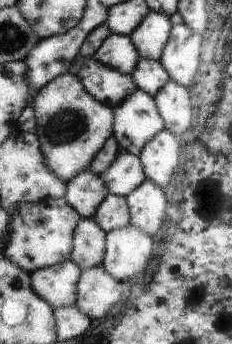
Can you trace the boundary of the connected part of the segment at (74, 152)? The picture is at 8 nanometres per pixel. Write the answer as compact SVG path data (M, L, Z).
M75 74L57 76L40 89L31 102L37 118L36 136L40 152L50 172L67 184L90 168L95 156L115 132L113 114L108 104L101 104L85 91L83 81Z

